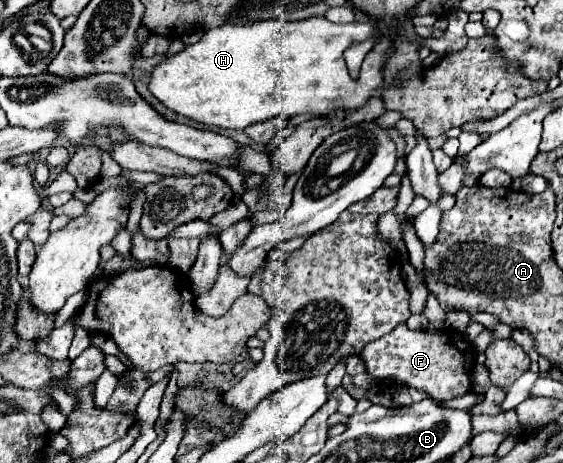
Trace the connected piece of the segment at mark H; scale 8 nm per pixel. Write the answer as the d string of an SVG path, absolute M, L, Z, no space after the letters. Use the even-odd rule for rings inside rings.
M307 18L299 22L285 20L265 20L245 26L223 24L219 28L207 30L199 42L185 46L181 52L169 56L151 70L149 92L161 100L161 104L179 116L193 122L229 130L243 130L255 122L269 120L273 116L327 116L331 112L349 110L363 106L369 98L383 86L383 60L389 52L389 40L379 38L377 46L367 54L360 78L354 80L343 60L343 52L351 42L367 40L375 34L369 22L333 24L327 18Z

